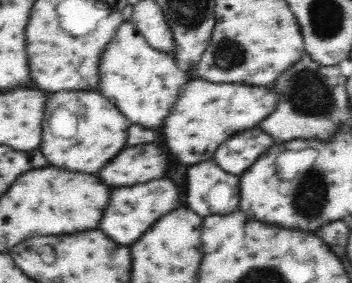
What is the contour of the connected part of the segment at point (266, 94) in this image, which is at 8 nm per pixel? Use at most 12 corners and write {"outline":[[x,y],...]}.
{"outline":[[192,80],[162,136],[180,162],[210,160],[268,118],[268,86]]}

